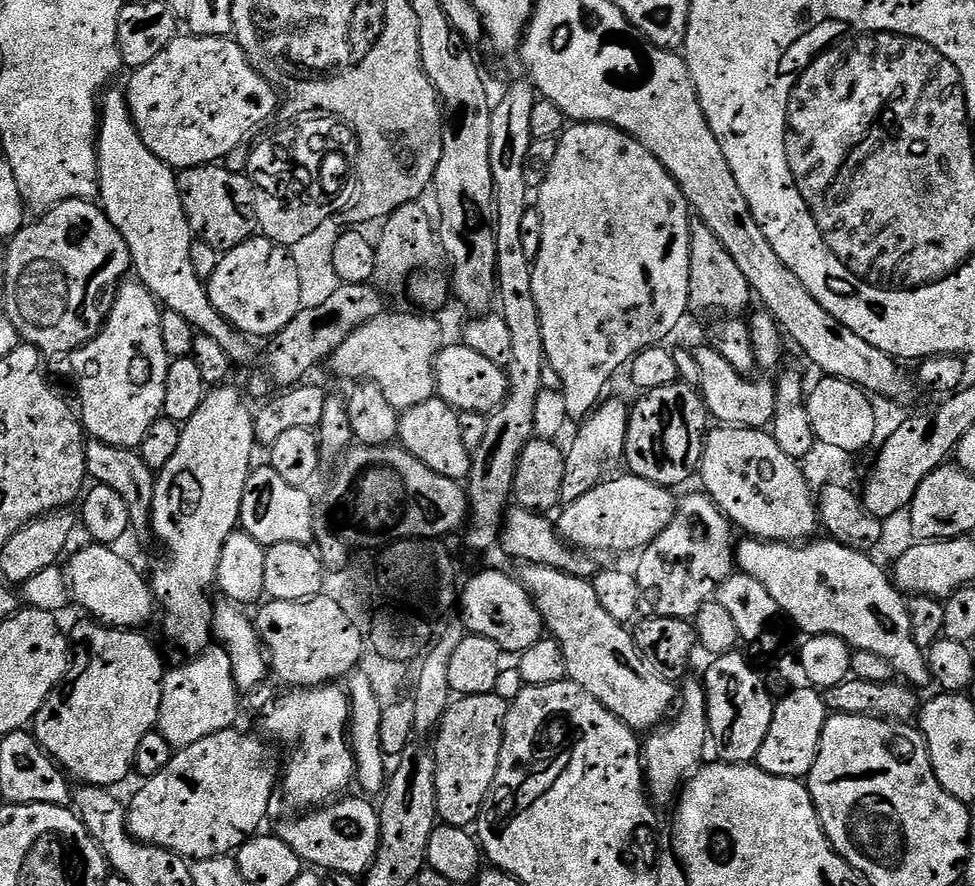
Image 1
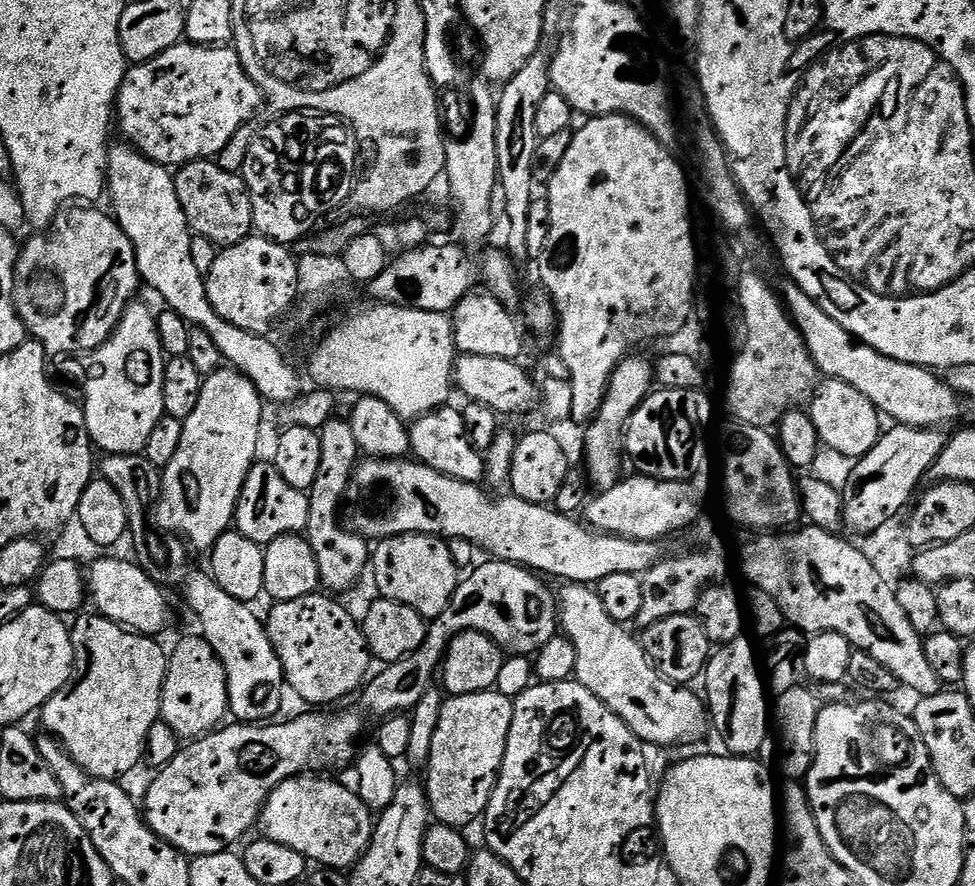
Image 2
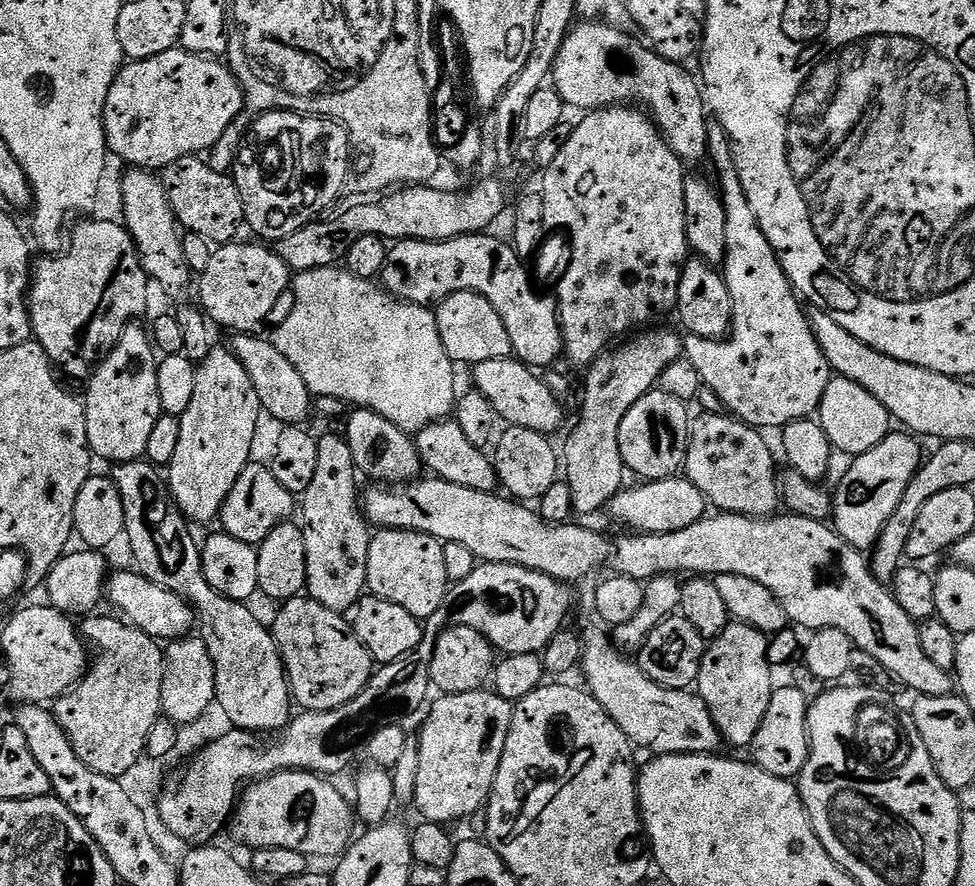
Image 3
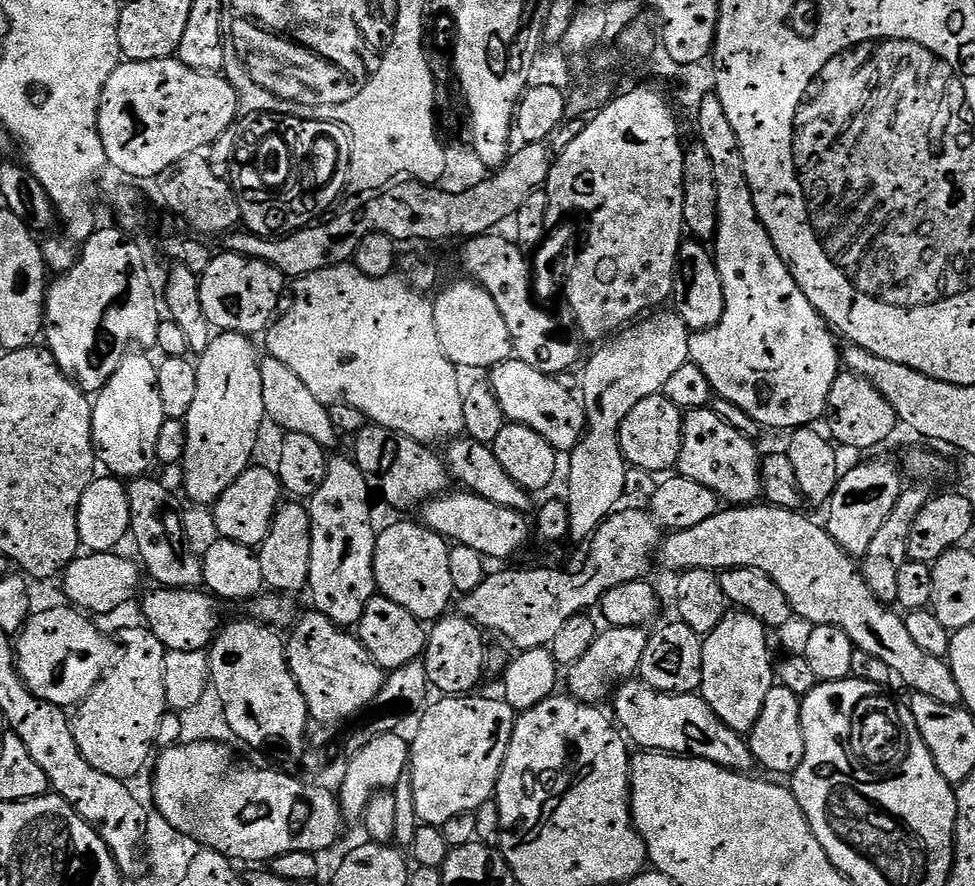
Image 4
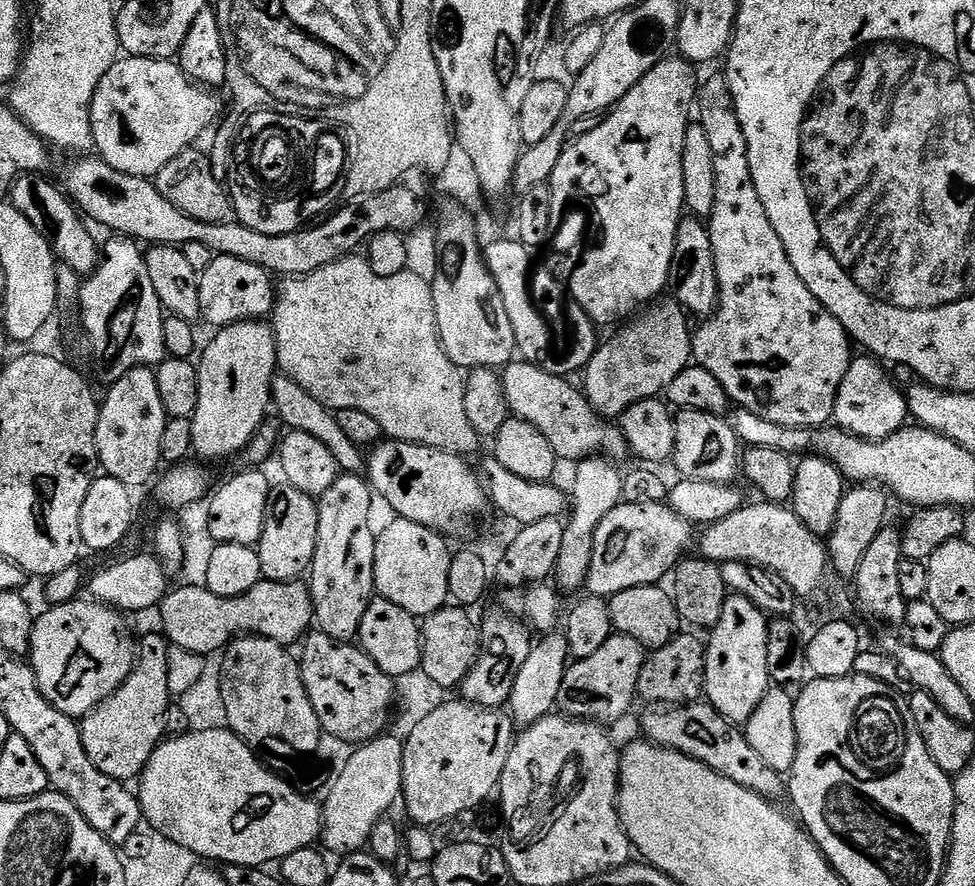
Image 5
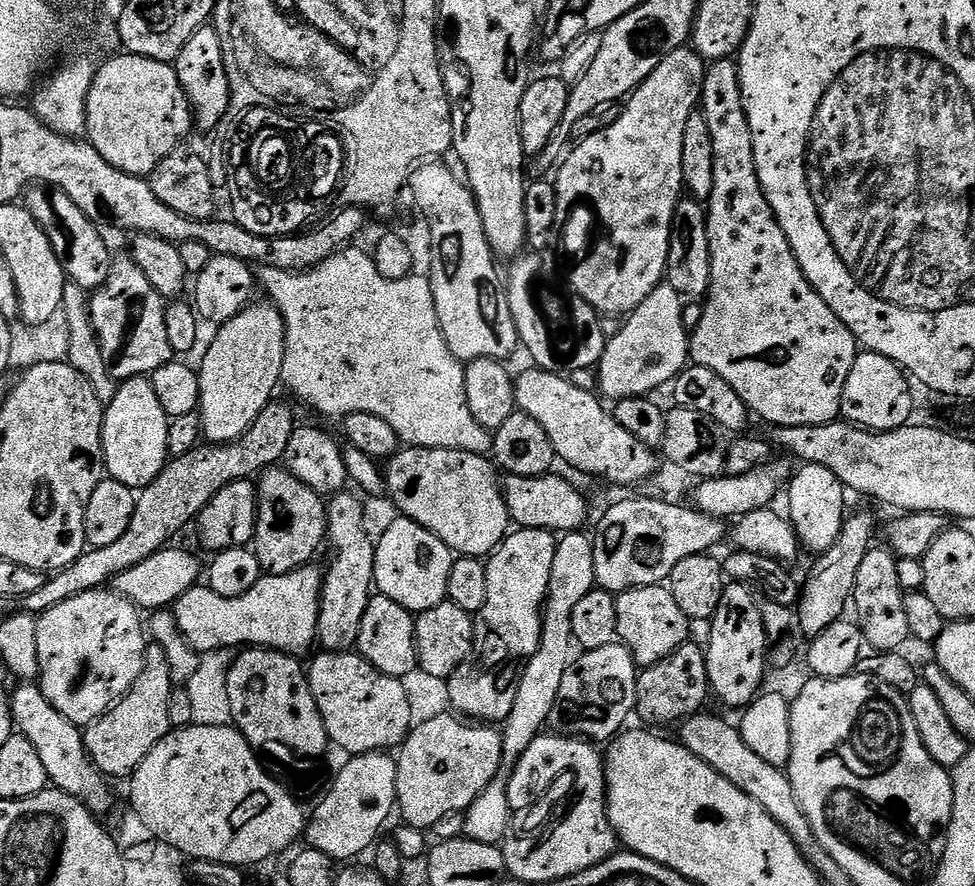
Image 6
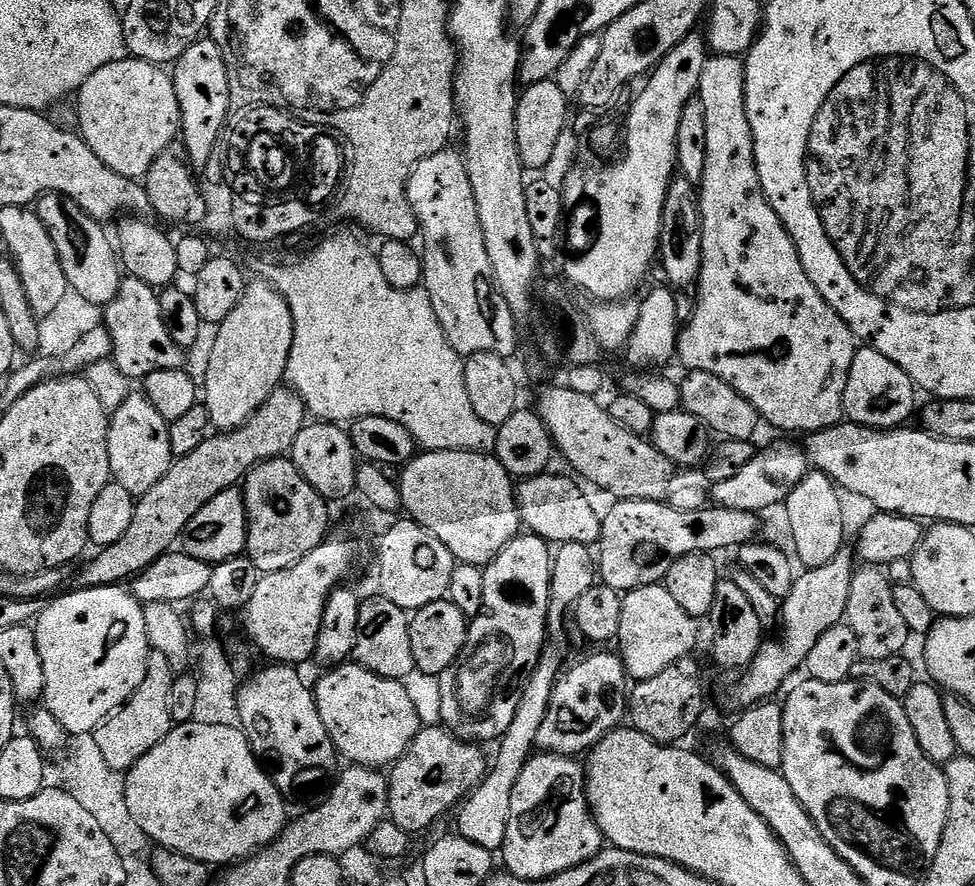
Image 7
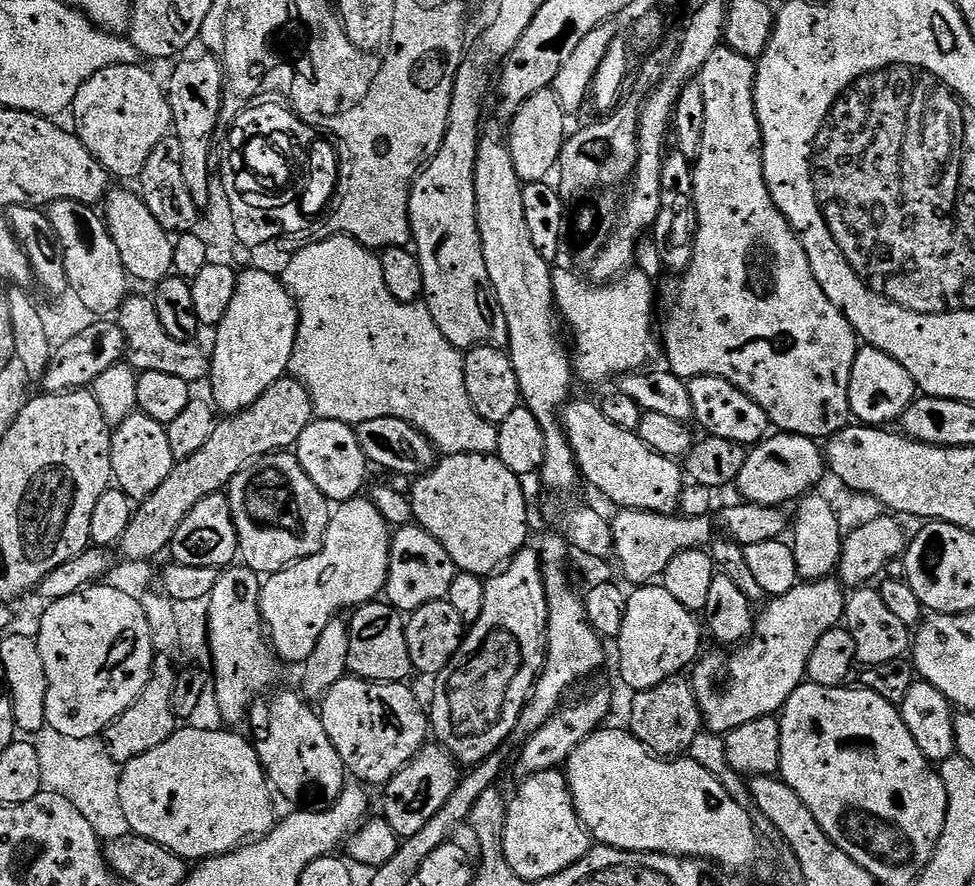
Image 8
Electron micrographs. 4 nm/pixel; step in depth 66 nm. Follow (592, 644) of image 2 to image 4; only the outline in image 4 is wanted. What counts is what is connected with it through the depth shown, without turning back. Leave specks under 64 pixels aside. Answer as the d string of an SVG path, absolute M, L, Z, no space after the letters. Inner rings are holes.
M633 678L623 681L615 689L614 700L615 696L615 723L637 749L667 752L678 756L689 755L697 760L714 762L723 768L745 774L753 771L754 761L752 752L748 749L747 739L722 722L722 718L700 694L675 696L672 692L656 692L648 684Z

